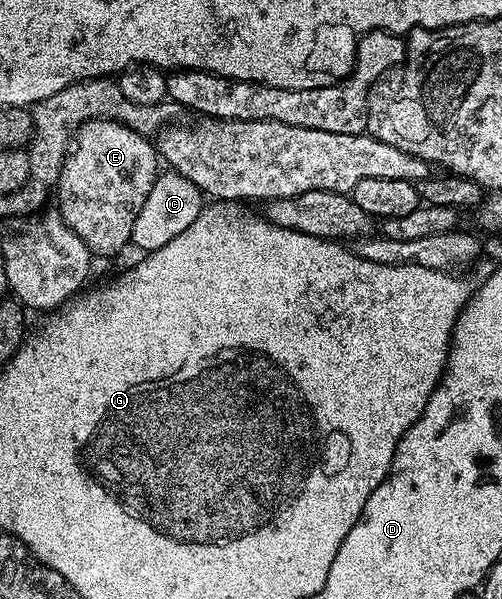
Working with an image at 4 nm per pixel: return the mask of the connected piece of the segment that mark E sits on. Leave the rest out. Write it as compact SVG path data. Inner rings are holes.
M107 116L85 120L75 131L55 186L54 203L60 219L81 238L93 255L116 254L124 245L127 247L131 243L134 220L138 212L142 212L142 204L146 204L146 196L150 196L150 188L158 173L158 150L148 142L151 141L131 126L113 122Z

